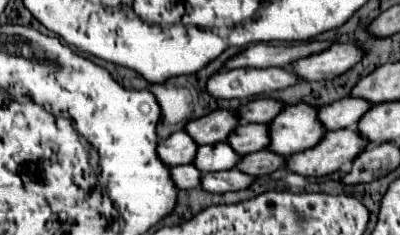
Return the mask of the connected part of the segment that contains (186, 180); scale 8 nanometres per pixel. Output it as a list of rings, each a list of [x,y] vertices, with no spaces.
[[[192,164],[170,168],[170,178],[172,176],[174,176],[174,186],[176,188],[188,190],[188,188],[198,188],[200,186],[200,172]]]

